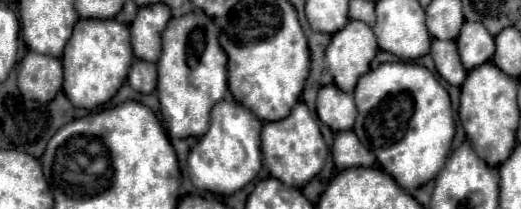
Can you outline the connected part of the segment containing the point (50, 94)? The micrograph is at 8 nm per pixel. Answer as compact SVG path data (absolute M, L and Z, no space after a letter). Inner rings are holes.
M30 51L20 61L18 89L26 99L52 101L62 91L62 61Z

